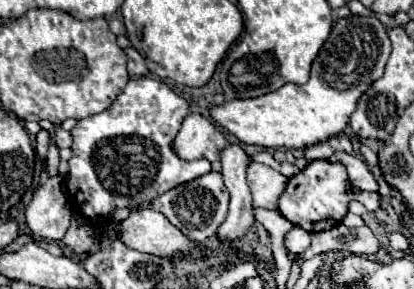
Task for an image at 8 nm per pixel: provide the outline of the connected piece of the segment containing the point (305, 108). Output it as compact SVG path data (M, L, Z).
M348 16L336 20L330 38L312 64L310 80L304 86L288 82L264 96L234 98L214 106L210 118L244 144L288 150L320 144L346 128L350 114L356 110L356 100L368 90L372 80L378 80L384 74L390 50L386 26L378 18Z

